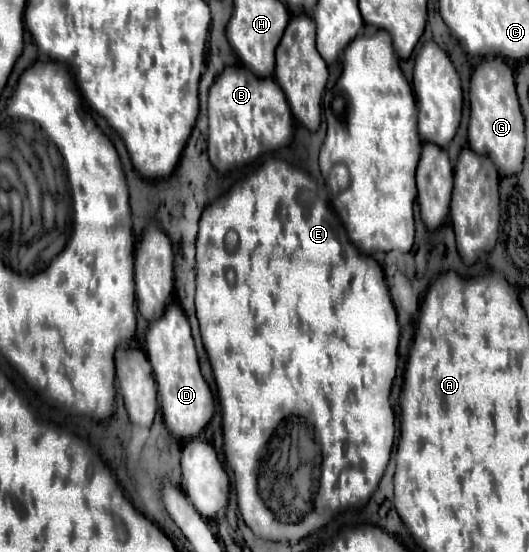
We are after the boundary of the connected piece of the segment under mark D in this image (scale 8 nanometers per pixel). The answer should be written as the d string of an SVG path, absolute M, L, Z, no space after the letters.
M169 302L163 314L149 324L144 351L151 362L151 368L159 386L161 412L163 412L163 420L167 428L177 438L199 436L203 428L207 426L207 422L211 420L215 404L213 404L211 390L199 370L197 350L195 350L195 342L191 336L187 314L177 302Z

